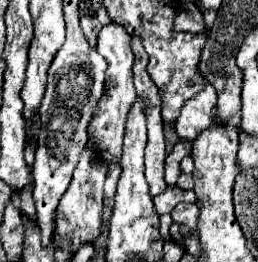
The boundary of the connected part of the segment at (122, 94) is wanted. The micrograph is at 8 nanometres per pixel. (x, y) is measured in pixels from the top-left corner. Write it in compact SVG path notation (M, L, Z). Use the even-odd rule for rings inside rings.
M109 23L99 31L97 37L97 51L107 59L107 81L105 81L105 95L99 99L97 109L93 113L93 121L89 125L89 137L99 143L101 157L105 165L111 161L117 161L121 157L121 145L123 145L123 135L125 135L125 121L127 113L137 97L135 87L133 87L133 51L129 47L131 35L119 25L119 23Z

